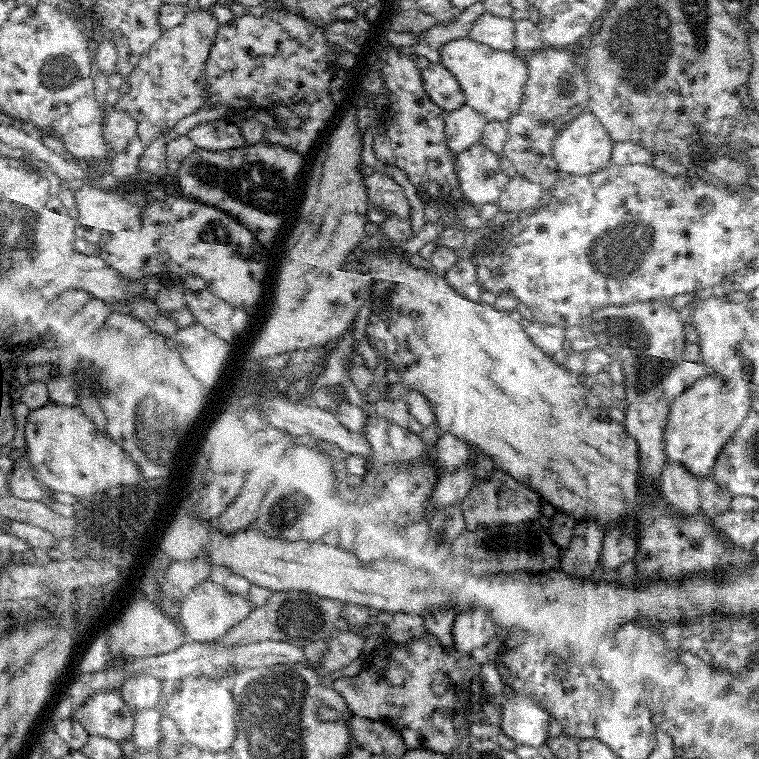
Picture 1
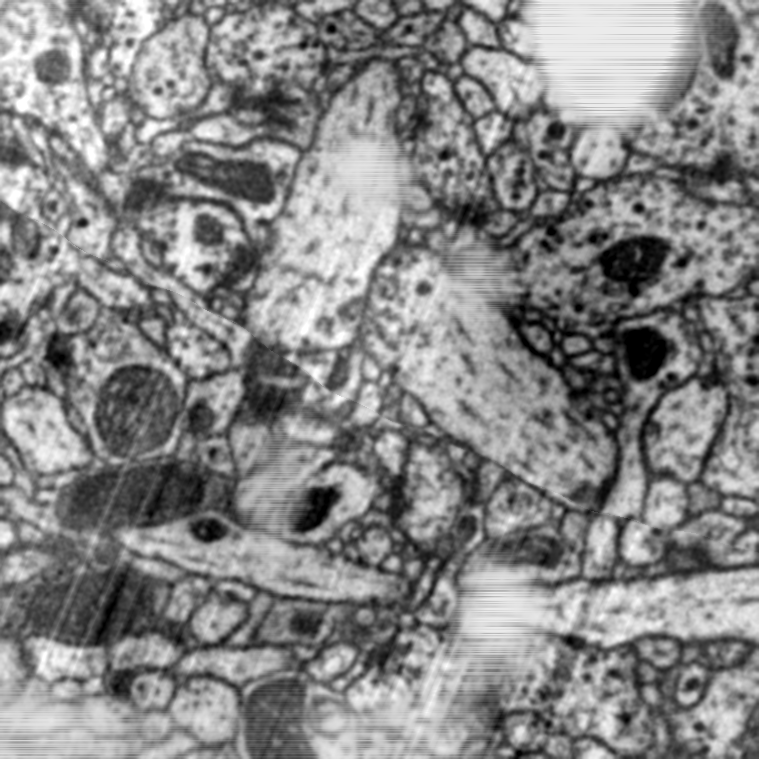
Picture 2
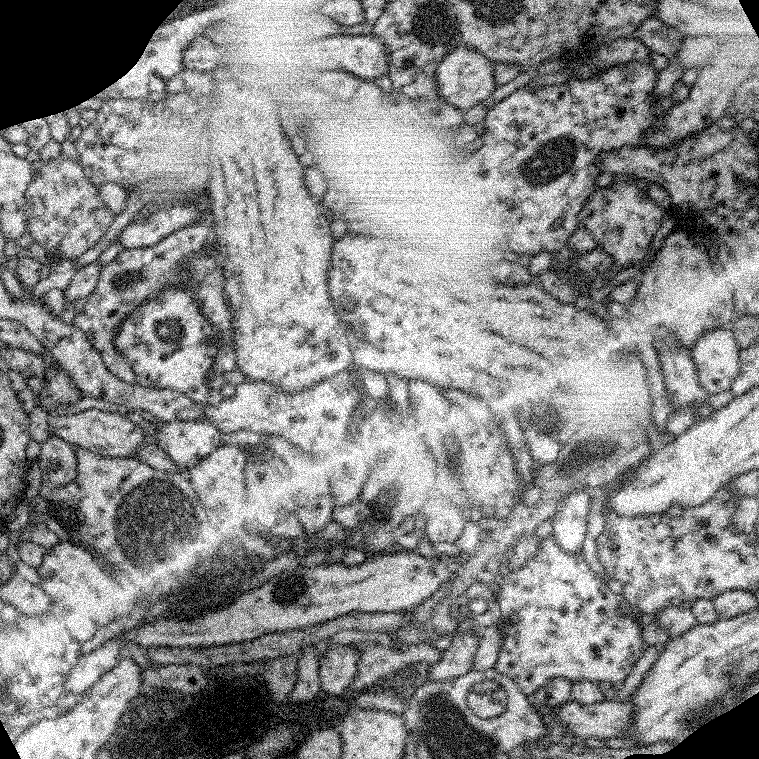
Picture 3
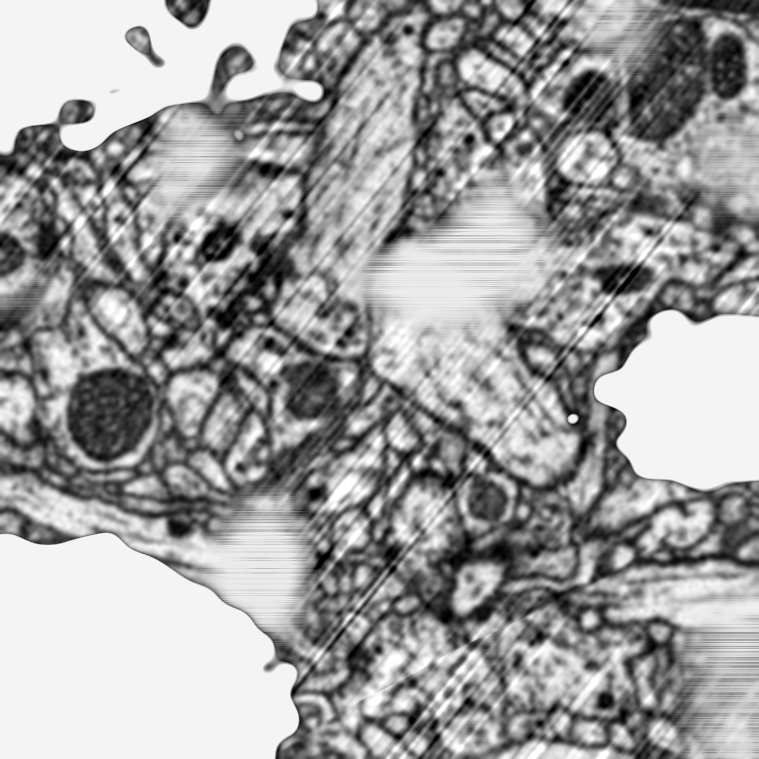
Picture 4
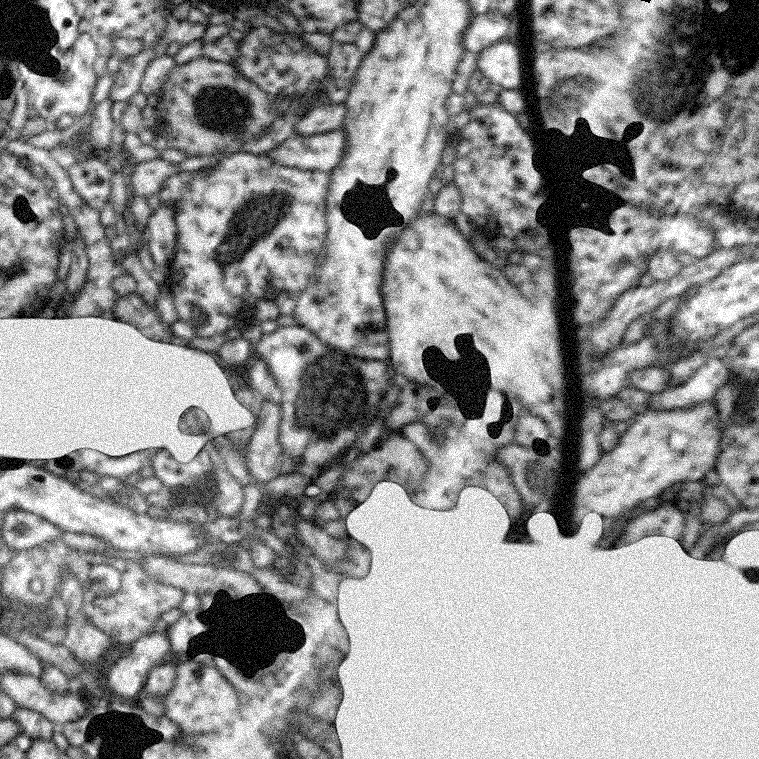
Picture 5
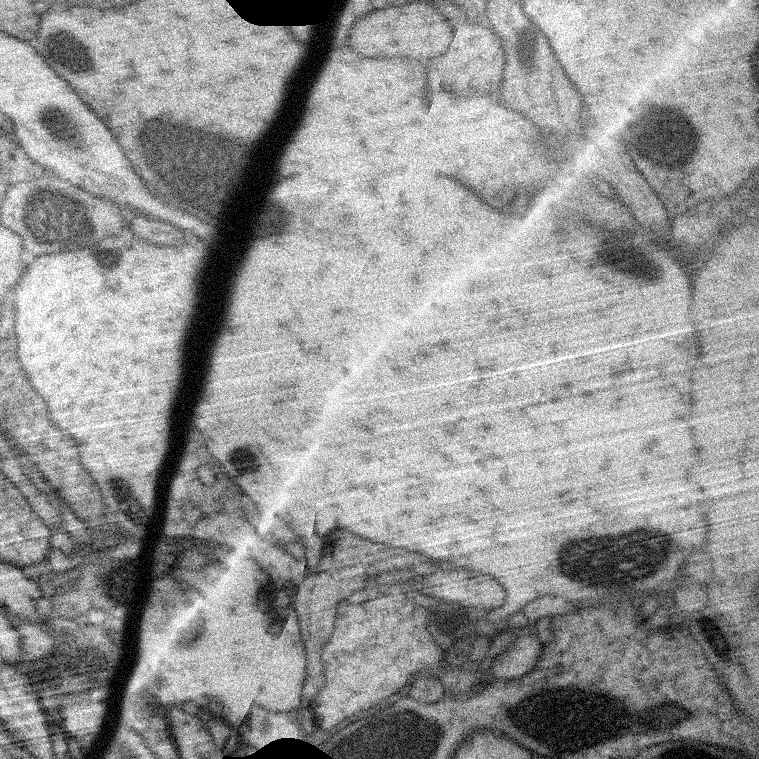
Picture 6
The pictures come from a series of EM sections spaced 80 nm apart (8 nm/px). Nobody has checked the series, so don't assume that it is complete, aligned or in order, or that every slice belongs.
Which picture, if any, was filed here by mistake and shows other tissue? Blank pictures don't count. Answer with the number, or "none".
6

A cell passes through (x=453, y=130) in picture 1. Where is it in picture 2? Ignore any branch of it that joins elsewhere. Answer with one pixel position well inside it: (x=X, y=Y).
(x=493, y=129)

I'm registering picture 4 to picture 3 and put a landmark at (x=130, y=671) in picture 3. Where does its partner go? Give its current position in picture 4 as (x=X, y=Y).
(x=2, y=527)

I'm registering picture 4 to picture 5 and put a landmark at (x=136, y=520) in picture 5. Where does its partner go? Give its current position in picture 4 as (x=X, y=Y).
(x=121, y=517)

